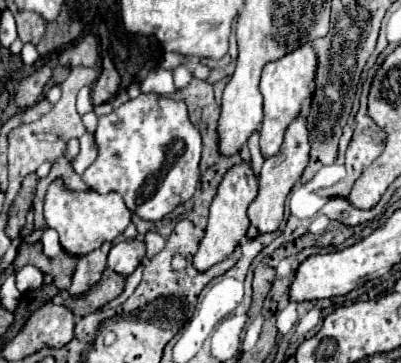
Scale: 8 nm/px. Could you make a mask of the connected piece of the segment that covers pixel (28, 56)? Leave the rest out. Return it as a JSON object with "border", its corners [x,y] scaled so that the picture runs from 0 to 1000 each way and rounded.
{"border":[[[65,118],[55,132],[50,157],[55,157],[55,171],[65,174],[65,179],[85,179],[85,174],[95,168],[95,157],[100,157],[100,152],[90,146],[87,124],[80,124],[80,118]]]}

